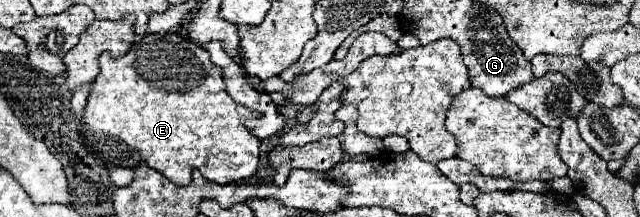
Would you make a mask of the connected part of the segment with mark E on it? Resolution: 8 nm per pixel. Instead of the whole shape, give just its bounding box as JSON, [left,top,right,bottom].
[83,33,261,185]

